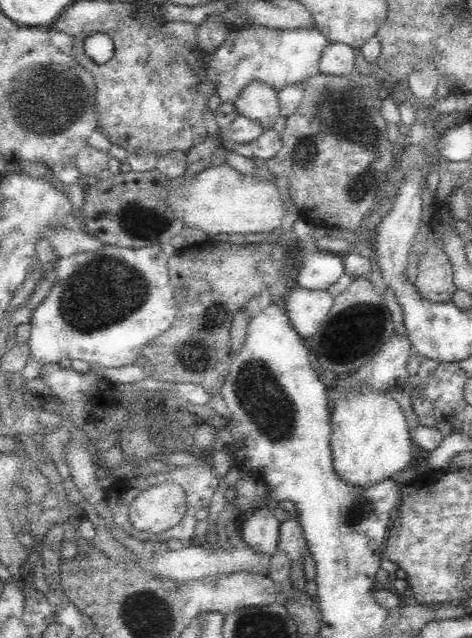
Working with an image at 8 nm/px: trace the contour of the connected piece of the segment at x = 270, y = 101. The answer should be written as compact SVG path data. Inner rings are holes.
M253 81L251 85L247 85L247 89L243 89L233 105L239 111L239 117L247 117L263 129L273 129L275 119L281 117L279 91L261 81Z

